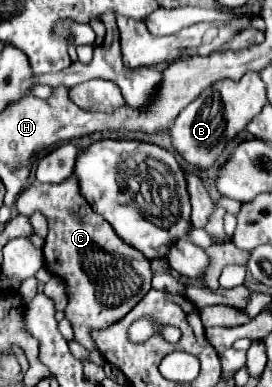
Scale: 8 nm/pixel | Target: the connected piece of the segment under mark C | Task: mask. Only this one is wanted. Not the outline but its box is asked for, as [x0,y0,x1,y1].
[17,177,153,349]

